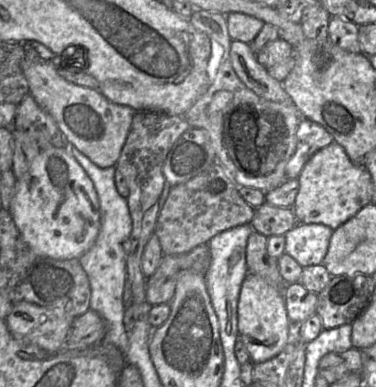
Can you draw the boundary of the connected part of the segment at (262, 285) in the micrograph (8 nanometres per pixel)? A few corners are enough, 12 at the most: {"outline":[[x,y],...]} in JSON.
{"outline":[[248,273],[237,306],[238,339],[253,364],[288,343],[284,293]]}

